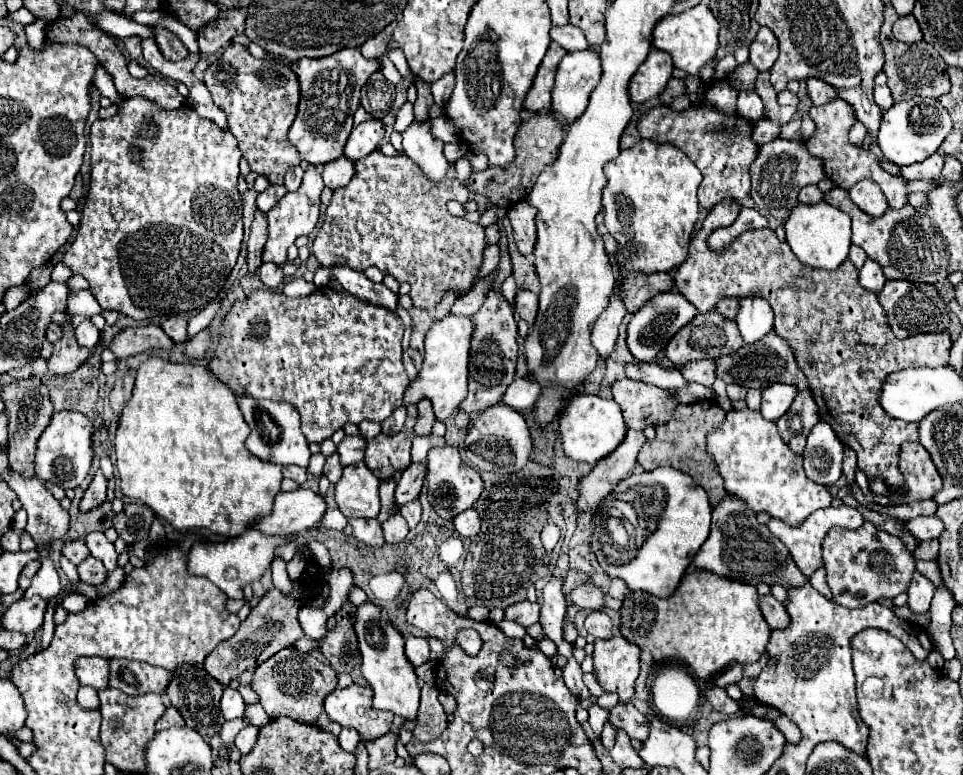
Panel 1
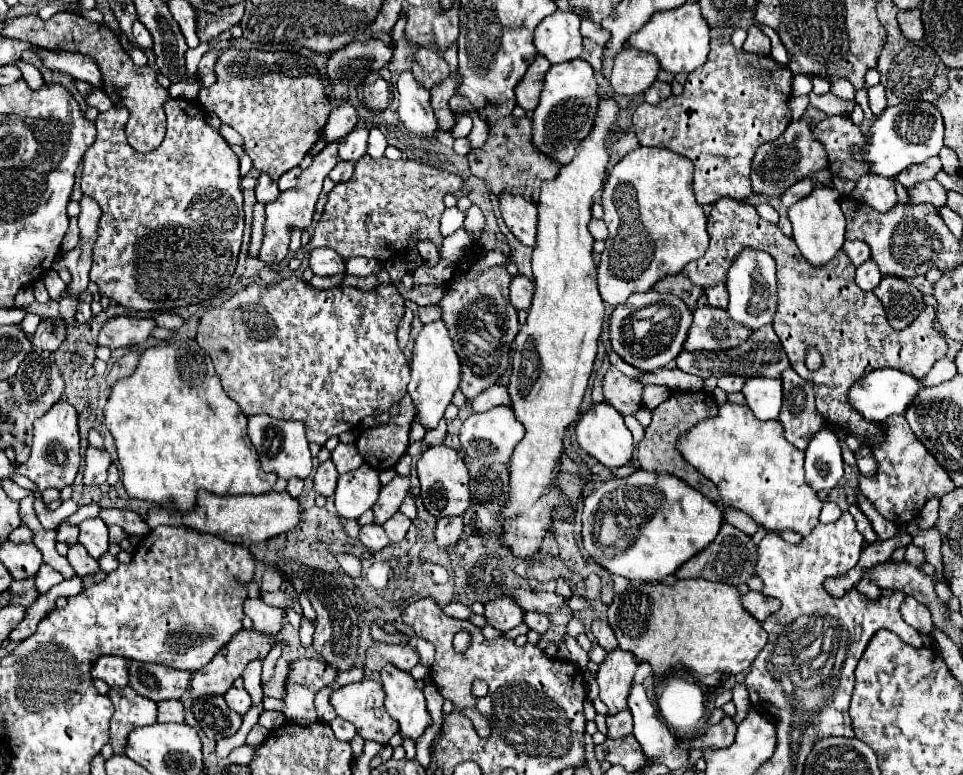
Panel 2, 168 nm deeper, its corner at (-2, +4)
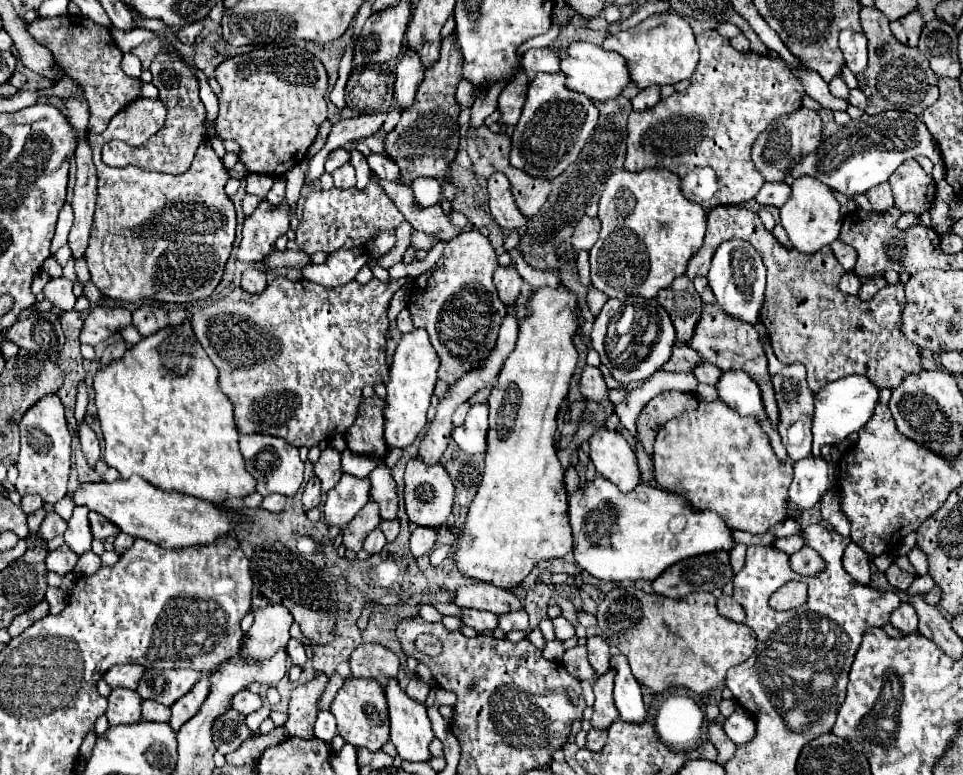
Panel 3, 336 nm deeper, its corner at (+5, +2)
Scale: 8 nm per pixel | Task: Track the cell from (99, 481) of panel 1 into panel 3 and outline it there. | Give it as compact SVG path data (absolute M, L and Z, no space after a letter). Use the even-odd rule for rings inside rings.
M86 422L78 424L78 438L80 438L80 446L82 446L82 452L84 452L90 468L94 468L94 464L100 458L100 446L98 446L98 438L96 438L94 430Z

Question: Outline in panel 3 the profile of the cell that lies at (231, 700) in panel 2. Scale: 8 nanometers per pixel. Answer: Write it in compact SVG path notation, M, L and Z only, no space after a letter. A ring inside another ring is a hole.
M242 690L232 698L232 708L246 716L246 714L252 714L262 708L262 698L250 690Z

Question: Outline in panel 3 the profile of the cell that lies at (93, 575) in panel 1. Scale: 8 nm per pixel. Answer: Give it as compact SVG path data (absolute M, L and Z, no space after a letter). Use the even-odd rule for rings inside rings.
M62 544L60 548L56 548L56 550L52 550L52 552L48 554L48 558L46 558L46 566L48 566L48 570L58 572L58 574L64 576L64 574L72 572L76 560L78 560L78 556L76 556L66 544Z

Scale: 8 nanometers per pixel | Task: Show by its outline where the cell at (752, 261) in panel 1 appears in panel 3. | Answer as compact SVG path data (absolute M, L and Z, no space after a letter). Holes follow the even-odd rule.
M718 206L708 214L704 244L690 260L686 276L706 276L718 244L732 238L750 242L762 256L766 266L766 298L760 310L760 322L768 330L776 358L784 364L800 362L806 366L812 392L850 374L866 376L878 388L892 388L900 384L906 374L922 370L920 350L912 342L906 342L898 326L904 302L896 302L896 288L904 288L902 282L884 286L868 302L858 300L858 296L842 294L838 290L838 280L846 270L834 258L830 246L824 246L818 254L798 254L794 248L788 250L762 226L758 214L738 206Z

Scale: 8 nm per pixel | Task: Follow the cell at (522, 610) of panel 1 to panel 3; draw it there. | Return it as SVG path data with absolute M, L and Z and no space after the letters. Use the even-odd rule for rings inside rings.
M462 610L460 620L464 626L472 626L476 632L488 632L498 626L498 616L482 610Z

